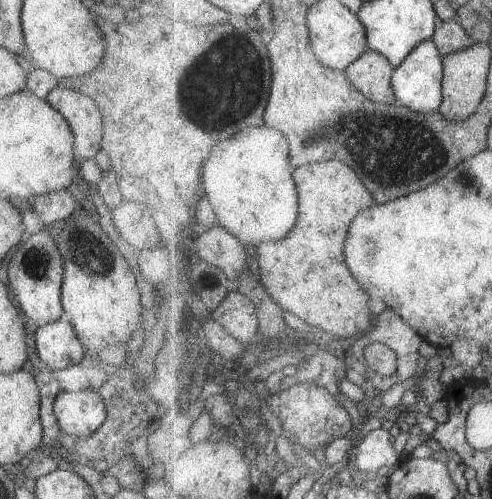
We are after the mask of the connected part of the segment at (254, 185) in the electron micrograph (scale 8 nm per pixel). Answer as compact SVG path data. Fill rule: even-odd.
M247 128L245 132L219 142L213 148L211 158L205 164L201 186L200 208L208 219L216 219L244 244L260 245L263 240L285 238L299 218L299 192L293 180L293 168L289 166L289 140L285 134L273 128Z

